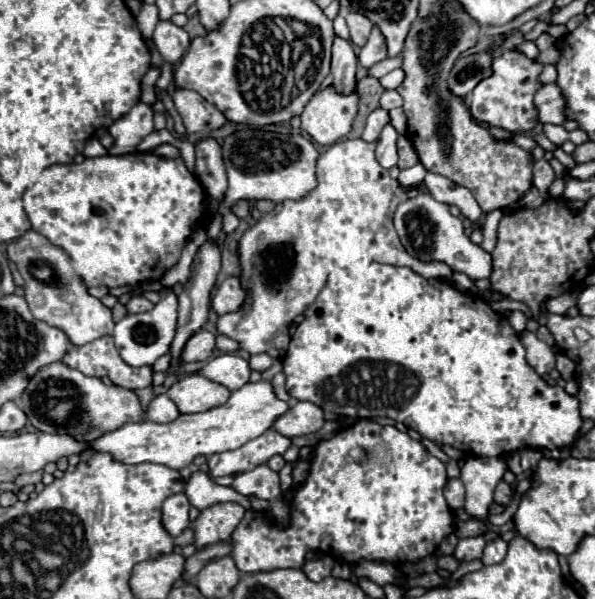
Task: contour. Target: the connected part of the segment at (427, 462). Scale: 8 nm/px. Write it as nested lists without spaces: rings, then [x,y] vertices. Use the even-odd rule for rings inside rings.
[[[361,419],[351,427],[339,429],[331,439],[315,445],[309,475],[293,493],[289,525],[279,527],[267,523],[261,513],[245,511],[245,517],[235,527],[229,543],[231,557],[241,573],[275,571],[275,569],[301,569],[305,555],[321,549],[333,557],[341,557],[347,563],[367,561],[419,561],[439,547],[445,535],[451,535],[453,513],[443,497],[447,483],[445,465],[433,457],[419,441],[413,441],[407,433],[391,427],[377,425],[375,421]]]

